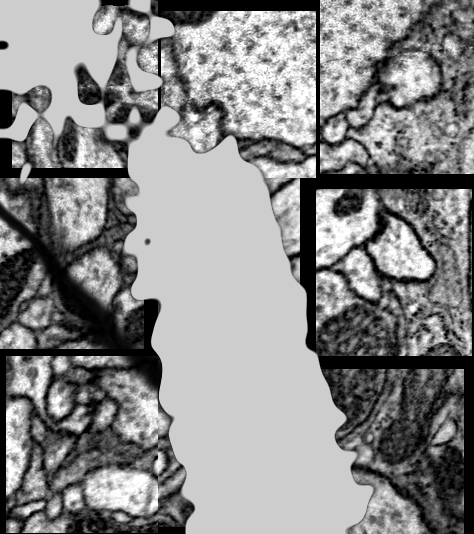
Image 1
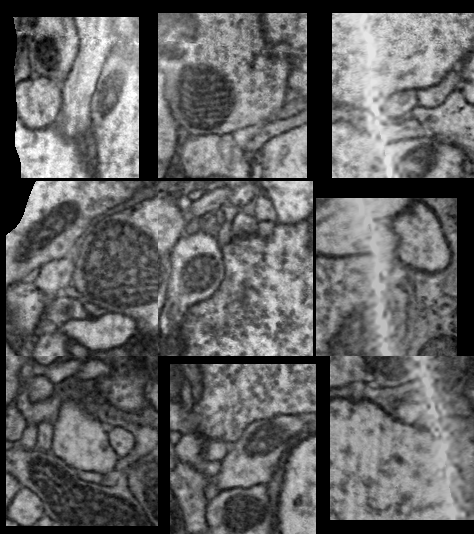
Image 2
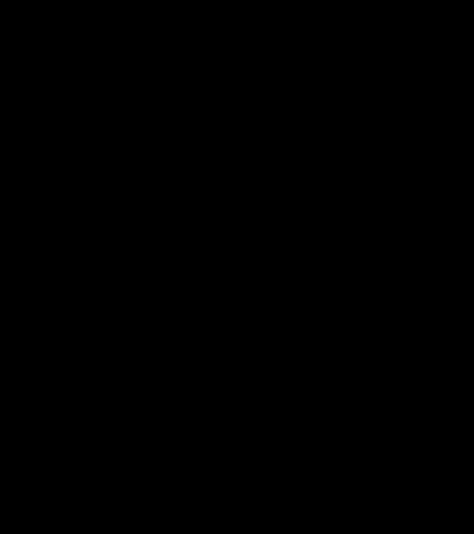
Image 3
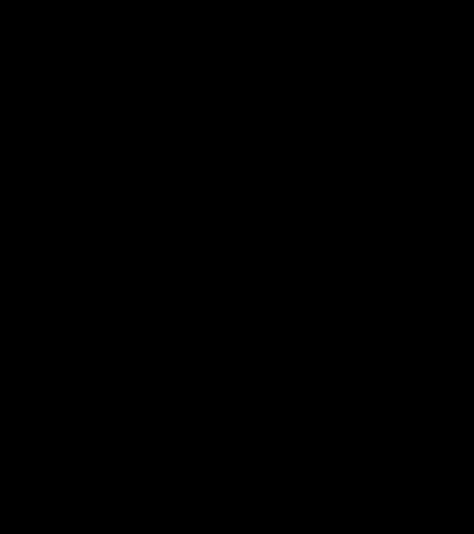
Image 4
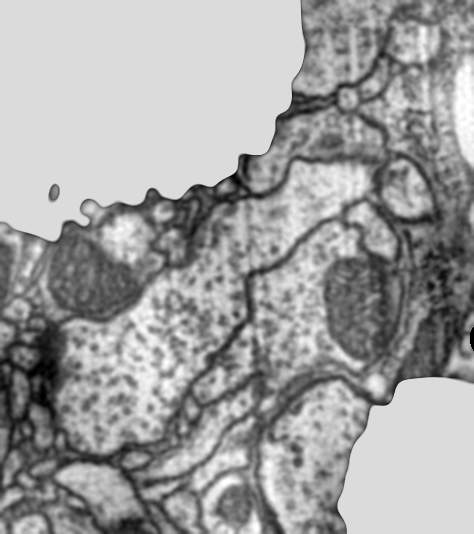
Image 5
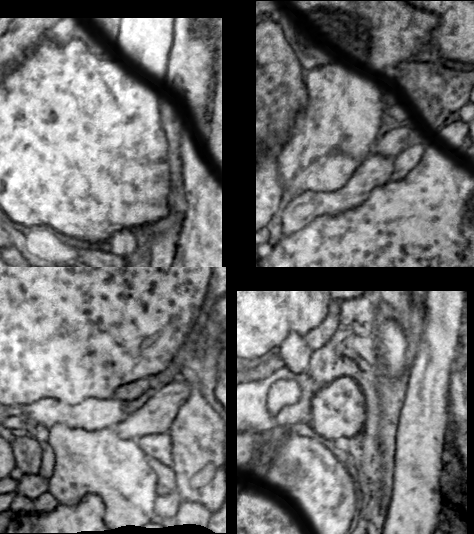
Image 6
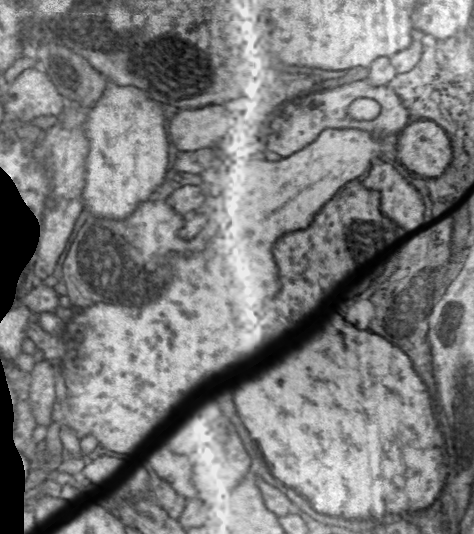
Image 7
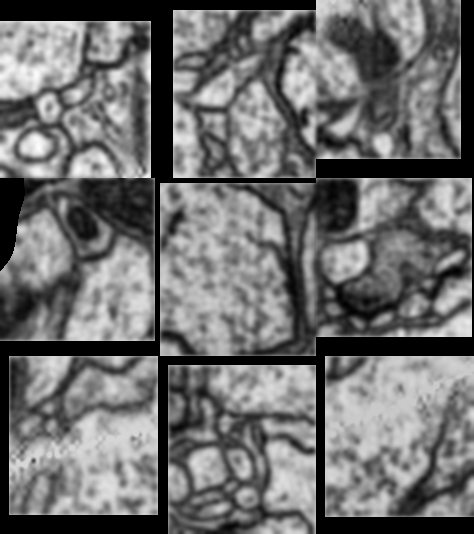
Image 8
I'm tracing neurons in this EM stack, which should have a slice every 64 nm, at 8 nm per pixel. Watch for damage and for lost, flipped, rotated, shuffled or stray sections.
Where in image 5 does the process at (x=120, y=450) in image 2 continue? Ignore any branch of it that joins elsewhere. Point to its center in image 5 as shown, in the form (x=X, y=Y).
(x=132, y=461)

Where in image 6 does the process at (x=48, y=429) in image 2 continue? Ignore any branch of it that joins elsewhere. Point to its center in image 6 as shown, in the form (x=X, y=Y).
(x=29, y=452)

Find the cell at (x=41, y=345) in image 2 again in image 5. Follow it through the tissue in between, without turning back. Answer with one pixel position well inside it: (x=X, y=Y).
(x=19, y=393)

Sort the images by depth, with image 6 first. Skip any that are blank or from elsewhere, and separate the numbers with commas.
6, 8, 7, 5, 1, 2

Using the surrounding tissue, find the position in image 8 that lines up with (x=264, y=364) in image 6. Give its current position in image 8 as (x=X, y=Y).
(x=15, y=116)

